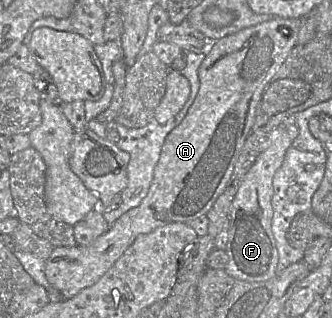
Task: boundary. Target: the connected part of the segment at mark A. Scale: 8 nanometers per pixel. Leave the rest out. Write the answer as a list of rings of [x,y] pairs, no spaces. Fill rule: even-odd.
[[[273,18],[274,20],[243,29],[210,43],[198,70],[200,87],[197,96],[182,122],[165,138],[160,158],[154,169],[152,183],[141,204],[120,216],[109,226],[107,232],[99,236],[91,245],[53,248],[45,261],[45,276],[47,281],[60,292],[63,299],[72,298],[82,289],[96,283],[139,235],[150,233],[169,223],[186,224],[206,216],[218,197],[225,191],[245,141],[252,132],[263,91],[297,45],[300,20]]]

